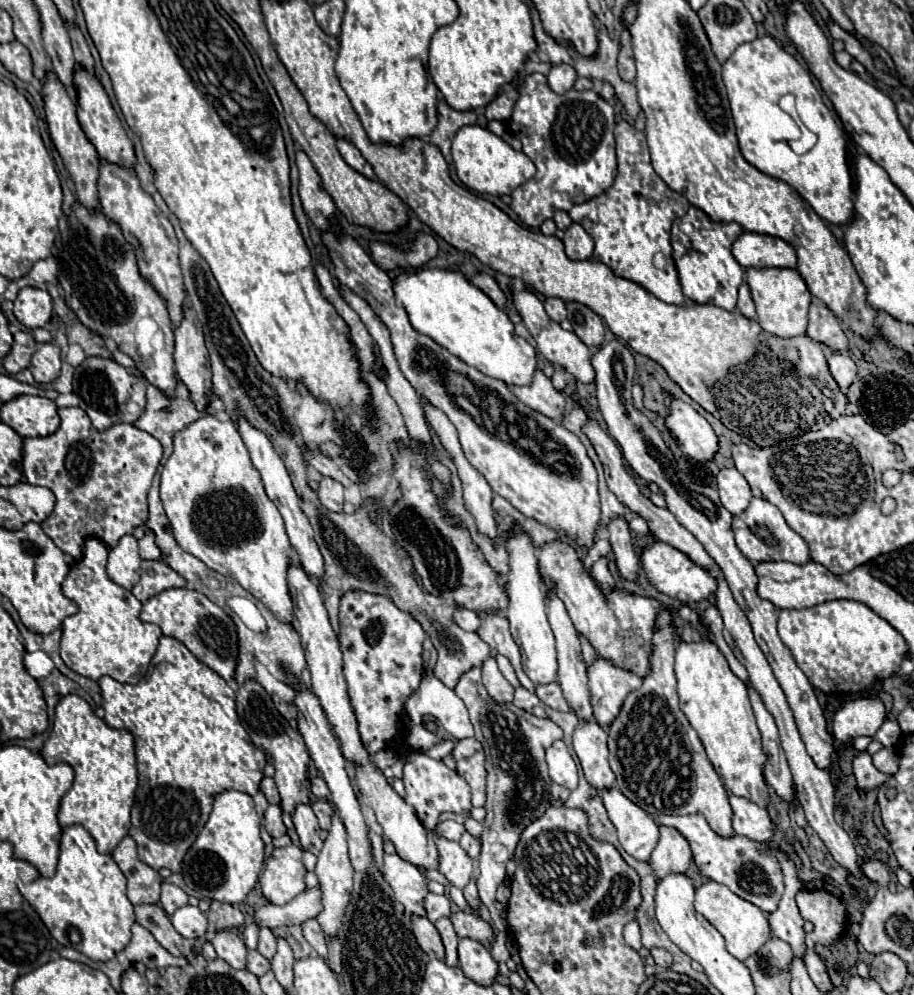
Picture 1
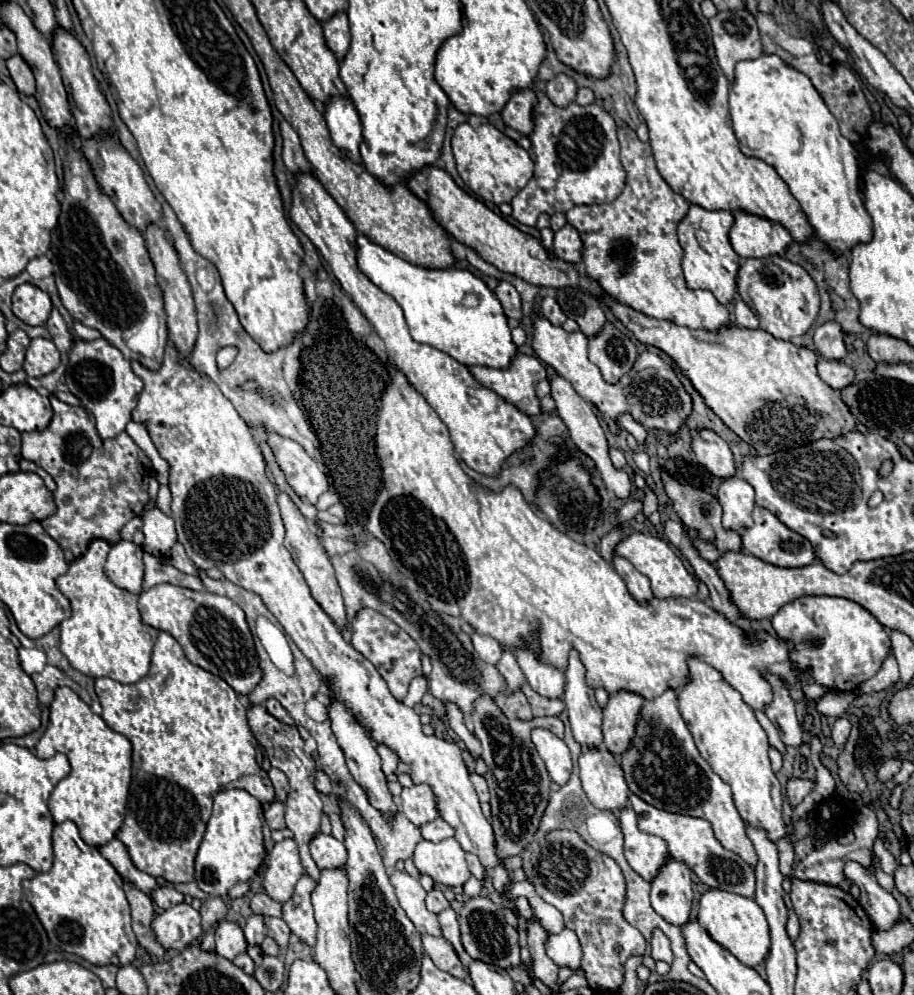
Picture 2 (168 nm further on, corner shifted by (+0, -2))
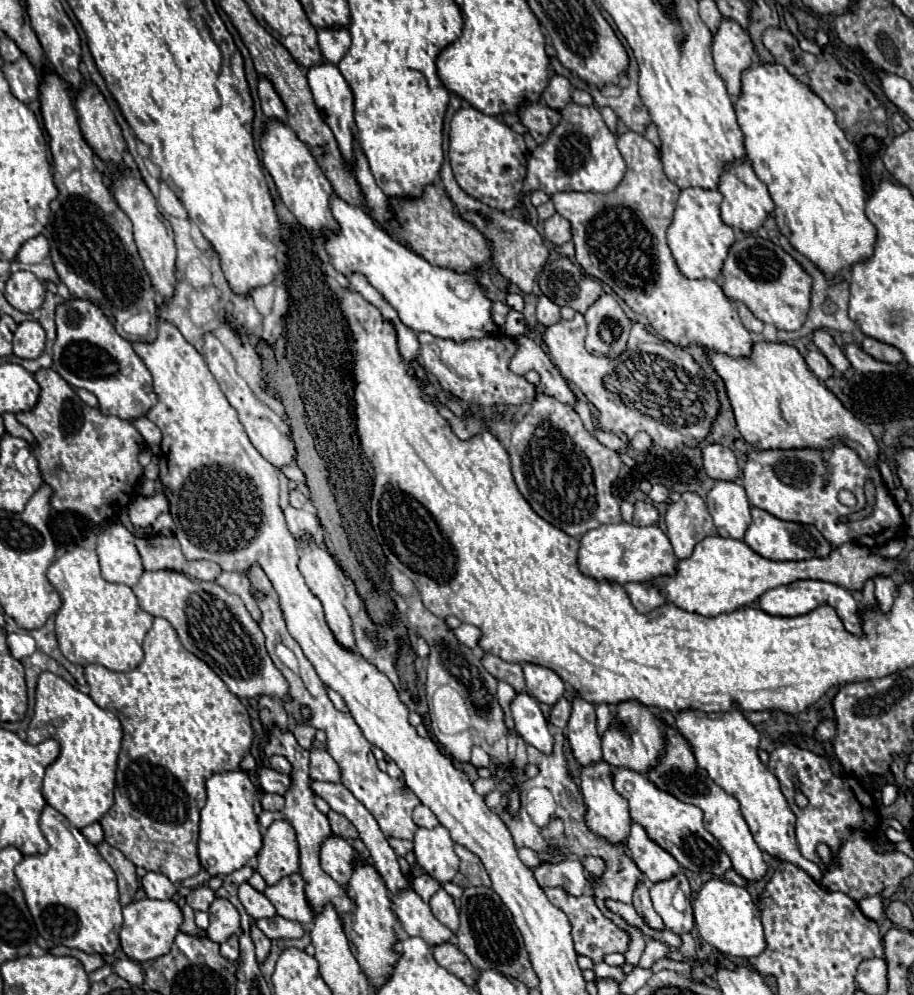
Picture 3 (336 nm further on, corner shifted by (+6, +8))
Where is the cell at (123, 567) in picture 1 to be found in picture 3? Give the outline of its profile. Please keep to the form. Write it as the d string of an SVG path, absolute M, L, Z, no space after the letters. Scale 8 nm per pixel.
M114 524L98 536L96 552L100 552L104 580L126 586L134 586L140 580L144 572L142 560L134 546L134 536L122 524Z

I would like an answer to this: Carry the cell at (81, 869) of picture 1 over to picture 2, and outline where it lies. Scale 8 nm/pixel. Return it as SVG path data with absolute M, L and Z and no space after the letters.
M70 820L54 826L52 846L52 870L38 872L34 878L22 882L24 896L40 918L48 940L56 948L98 966L130 964L134 960L138 942L130 926L130 906L120 874L98 852L98 848L88 846L80 838L76 824Z

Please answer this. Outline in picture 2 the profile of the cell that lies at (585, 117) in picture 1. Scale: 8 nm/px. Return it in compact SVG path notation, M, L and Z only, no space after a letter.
M538 94L534 132L530 136L530 158L534 162L534 178L512 200L512 218L520 224L536 226L538 214L568 212L580 204L604 204L620 196L626 170L620 162L620 144L616 124L610 114L598 104L580 106L572 102L566 108L556 108L546 94Z

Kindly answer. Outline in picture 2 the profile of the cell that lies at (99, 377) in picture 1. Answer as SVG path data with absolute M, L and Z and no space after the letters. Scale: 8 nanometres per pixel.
M106 338L76 340L72 344L64 384L82 400L82 406L94 414L96 430L102 438L114 438L126 428L142 392L142 380L132 372L130 360L126 360Z

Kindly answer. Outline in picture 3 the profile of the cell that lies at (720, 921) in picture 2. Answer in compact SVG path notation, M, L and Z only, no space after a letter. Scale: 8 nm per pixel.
M714 878L702 886L692 906L694 906L694 922L698 932L706 942L710 942L724 956L752 958L766 948L760 910L746 888Z

